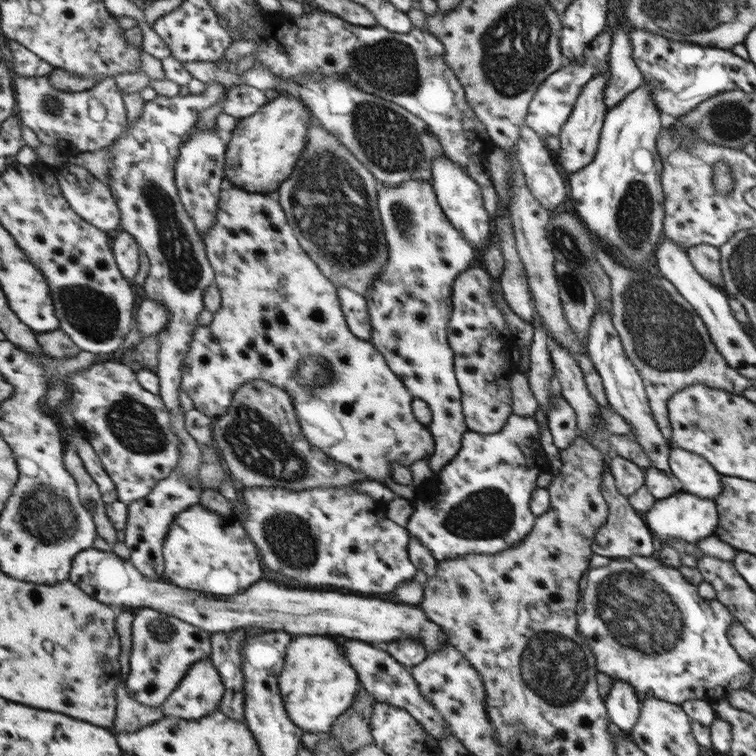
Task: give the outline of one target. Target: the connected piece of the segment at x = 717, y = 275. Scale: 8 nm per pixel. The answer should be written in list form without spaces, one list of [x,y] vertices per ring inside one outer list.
[[[696,245],[686,250],[692,265],[696,271],[710,281],[714,286],[724,289],[723,268],[720,266],[723,256],[719,252],[719,247],[710,245]]]

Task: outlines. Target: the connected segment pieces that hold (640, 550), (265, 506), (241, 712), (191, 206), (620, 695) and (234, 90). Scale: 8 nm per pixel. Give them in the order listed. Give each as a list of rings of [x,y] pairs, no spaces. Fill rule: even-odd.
[[[604,466],[603,479],[603,496],[608,502],[610,512],[608,512],[608,521],[600,529],[596,529],[596,538],[592,550],[597,555],[606,555],[608,558],[639,557],[640,555],[644,555],[644,557],[655,556],[654,542],[652,542],[653,533],[646,526],[645,520],[640,519],[636,510],[632,508],[628,497],[622,496],[616,490],[616,482],[609,466]]]
[[[352,486],[343,487],[316,487],[301,491],[291,491],[278,487],[247,487],[243,489],[243,498],[247,504],[248,515],[244,518],[245,526],[249,534],[254,539],[256,546],[259,546],[263,556],[263,563],[266,571],[282,574],[288,580],[294,580],[298,584],[314,584],[314,586],[338,586],[338,588],[348,588],[354,592],[390,592],[398,588],[404,581],[414,578],[418,572],[415,563],[410,557],[410,532],[407,527],[400,526],[399,523],[392,522],[387,516],[387,502],[382,499],[374,499]]]
[[[236,628],[228,632],[214,632],[213,653],[211,659],[220,670],[226,685],[226,696],[221,709],[238,721],[248,722],[246,718],[247,691],[246,662],[244,662],[244,645],[261,631],[249,628]]]
[[[197,130],[190,141],[181,147],[177,160],[177,185],[186,209],[196,221],[200,235],[207,242],[210,229],[218,223],[218,209],[223,190],[226,188],[227,152],[229,144],[218,134],[218,130]]]
[[[614,679],[605,702],[612,724],[616,724],[625,735],[629,735],[640,717],[640,701],[635,687]]]
[[[252,85],[231,87],[226,99],[225,113],[239,120],[256,114],[268,102],[264,91]]]

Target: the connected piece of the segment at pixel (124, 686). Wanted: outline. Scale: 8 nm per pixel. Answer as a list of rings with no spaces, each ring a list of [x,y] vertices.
[[[122,680],[118,685],[118,716],[114,730],[116,734],[124,731],[140,731],[142,727],[150,726],[166,717],[164,707],[152,707],[142,704],[128,691],[128,683]]]

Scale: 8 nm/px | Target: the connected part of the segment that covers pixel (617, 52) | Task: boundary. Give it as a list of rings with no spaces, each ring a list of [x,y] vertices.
[[[620,24],[620,28],[616,28],[613,34],[614,40],[611,42],[608,58],[611,74],[608,85],[604,88],[604,102],[608,108],[622,102],[628,94],[644,83],[644,76],[632,59],[630,32]]]

